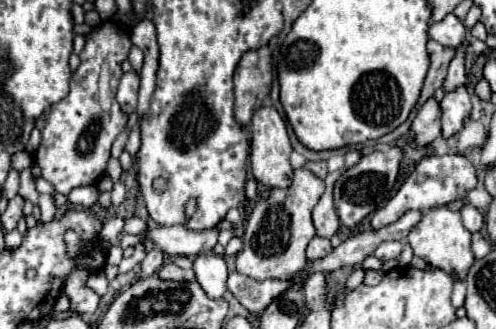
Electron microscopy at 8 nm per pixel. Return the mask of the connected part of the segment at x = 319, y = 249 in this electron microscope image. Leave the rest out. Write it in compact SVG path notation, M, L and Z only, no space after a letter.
M314 236L314 238L312 238L312 242L308 244L306 256L308 256L308 260L310 260L310 262L314 262L314 260L324 258L324 256L326 256L326 254L330 254L332 250L334 250L334 248L332 248L332 244L330 244L330 240L328 240L328 238Z

